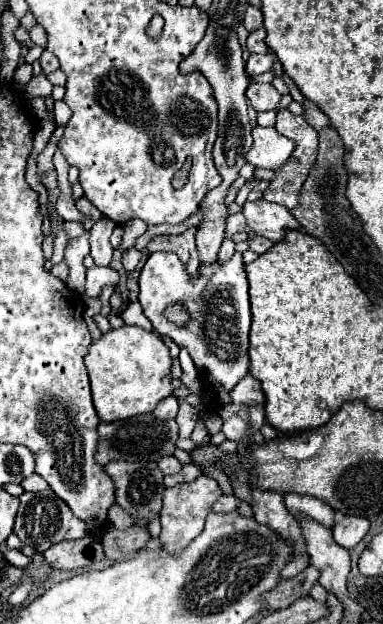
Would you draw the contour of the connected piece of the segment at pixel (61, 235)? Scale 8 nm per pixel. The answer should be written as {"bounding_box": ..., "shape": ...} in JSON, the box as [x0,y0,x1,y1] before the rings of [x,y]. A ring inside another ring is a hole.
{"bounding_box":[50,219,68,265],"shape":[[[60,219],[58,237],[54,239],[54,255],[52,255],[52,259],[50,259],[50,263],[52,263],[52,265],[58,265],[58,263],[62,263],[62,259],[64,259],[64,247],[66,247],[66,243],[68,243],[68,239],[66,239],[66,233],[64,233],[64,229],[62,229],[62,219]]]}

